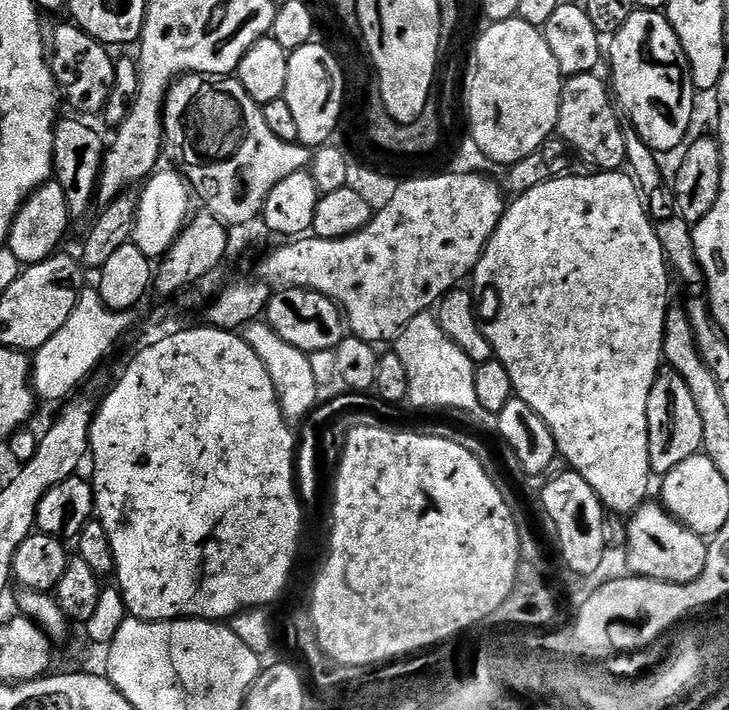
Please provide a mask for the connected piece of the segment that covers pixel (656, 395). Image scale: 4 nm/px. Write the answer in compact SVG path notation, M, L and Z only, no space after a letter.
M664 370L657 376L650 390L648 403L648 433L650 434L650 462L652 471L663 478L674 466L682 466L686 458L697 455L703 449L702 418L690 386L674 371Z

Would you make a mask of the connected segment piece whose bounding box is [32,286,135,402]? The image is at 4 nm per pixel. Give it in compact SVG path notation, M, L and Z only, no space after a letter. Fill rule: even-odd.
M85 287L74 313L50 341L46 342L32 358L33 391L39 399L56 402L69 399L76 386L80 385L115 346L116 342L134 324L133 311L109 310L104 305L99 289Z

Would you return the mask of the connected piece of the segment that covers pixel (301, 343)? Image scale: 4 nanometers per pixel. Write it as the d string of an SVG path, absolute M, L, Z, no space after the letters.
M281 287L268 297L266 323L284 342L306 353L330 351L342 343L346 335L346 317L336 301L308 288Z

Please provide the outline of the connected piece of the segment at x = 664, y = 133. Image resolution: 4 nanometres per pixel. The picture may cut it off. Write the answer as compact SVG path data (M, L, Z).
M660 10L632 12L611 40L610 84L623 115L654 153L679 149L689 139L698 91L692 81L692 67L667 15Z

